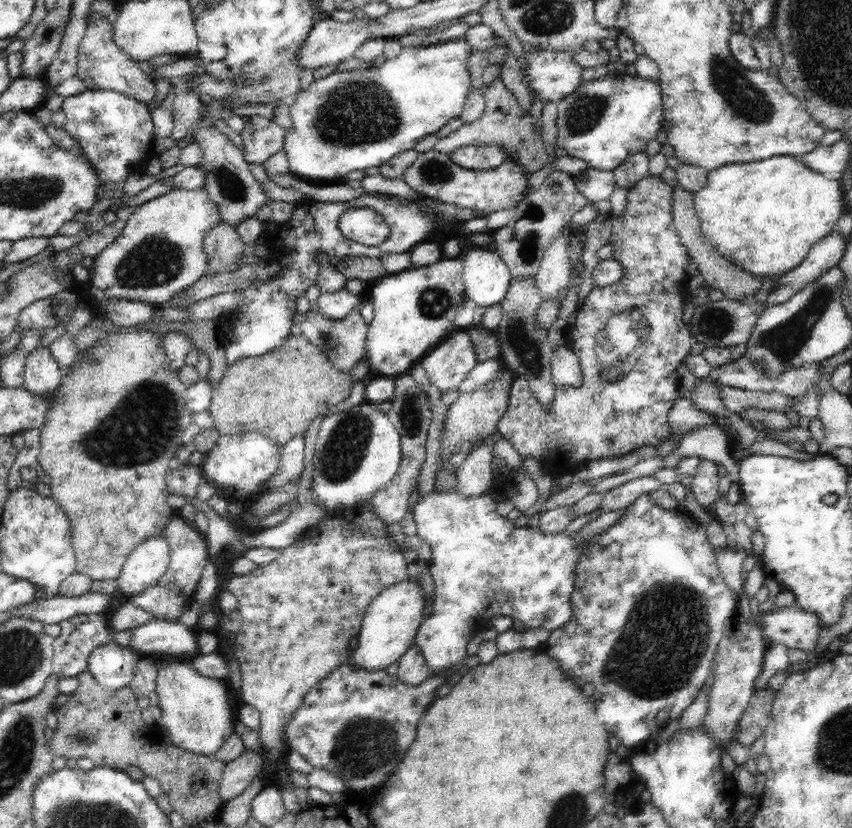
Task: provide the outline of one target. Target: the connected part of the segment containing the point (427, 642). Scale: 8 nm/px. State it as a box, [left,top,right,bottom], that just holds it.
[412,490,592,674]

